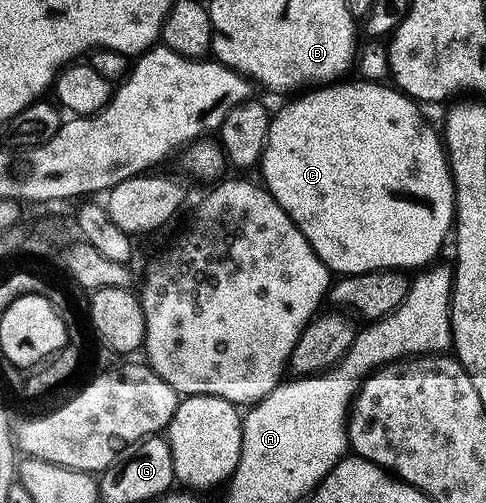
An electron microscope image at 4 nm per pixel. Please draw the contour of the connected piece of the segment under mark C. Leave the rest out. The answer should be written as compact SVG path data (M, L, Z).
M338 82L338 83L336 83L336 84L334 84L334 85L332 85L332 86L321 86L321 87L318 87L318 88L317 88L317 89L316 89L316 90L313 90L313 91L310 91L310 92L309 92L309 93L308 93L308 94L305 94L305 95L302 95L302 96L301 96L301 97L300 97L300 98L297 98L297 99L301 99L301 98L302 98L302 100L297 100L297 101L295 101L295 102L294 102L294 104L289 104L289 105L287 105L287 106L286 106L286 108L285 108L285 109L283 109L283 110L282 110L282 112L281 112L281 113L279 113L279 114L278 114L278 112L277 112L277 113L276 113L276 115L274 115L274 116L273 116L273 117L272 117L272 124L271 124L271 126L270 126L270 134L269 134L269 137L268 137L268 138L267 138L267 142L266 142L266 148L265 148L265 153L263 153L263 154L262 154L262 158L261 158L261 162L260 162L260 165L259 165L259 173L260 173L260 172L261 172L261 176L262 176L262 178L261 178L261 177L260 177L260 179L261 179L261 180L262 180L262 181L263 181L263 184L264 184L264 187L265 187L265 188L266 188L266 189L267 189L267 190L268 190L268 191L269 191L269 193L270 193L270 194L272 194L272 195L273 195L273 197L274 197L274 198L275 198L275 202L279 202L279 206L280 206L280 207L281 207L281 208L282 208L282 209L283 209L283 210L284 210L284 211L285 211L285 212L286 212L286 214L287 214L287 215L288 215L288 216L289 216L289 217L290 217L290 218L291 218L291 222L295 222L295 226L299 226L299 230L300 230L300 231L301 231L301 233L302 233L302 234L303 234L303 238L307 238L307 242L311 242L311 246L312 246L312 247L313 247L313 249L314 249L314 250L315 250L315 254L319 254L319 258L320 258L320 259L321 259L321 261L323 261L323 263L324 263L324 264L325 264L325 265L327 265L327 266L328 266L328 268L329 268L329 271L330 271L330 273L333 273L333 274L340 274L340 275L341 275L341 276L342 276L342 277L348 277L348 276L357 276L357 275L367 275L367 274L368 274L368 272L381 272L381 271L391 271L391 270L393 270L393 269L398 269L398 270L410 270L410 269L409 269L409 268L419 268L419 269L417 269L417 270L425 270L425 269L428 269L428 268L429 268L429 267L430 267L430 266L428 266L428 264L429 264L429 263L431 263L431 262L432 262L432 260L433 260L433 259L435 259L435 258L436 258L436 256L437 256L437 255L439 255L439 254L440 254L440 252L441 252L441 251L443 251L443 250L444 250L444 248L445 248L445 239L447 239L447 238L448 238L448 236L449 236L449 239L450 239L450 236L451 236L451 233L452 233L452 232L453 232L453 231L454 231L454 228L455 228L455 217L456 217L456 215L457 215L457 195L456 195L456 194L455 194L455 185L454 185L454 184L453 184L453 176L452 176L452 170L451 170L451 169L450 169L450 168L449 168L449 157L448 157L448 156L447 156L447 155L446 155L446 146L445 146L445 144L444 144L444 143L443 143L443 140L442 140L442 137L441 137L441 136L440 136L440 135L439 135L439 132L438 132L438 129L437 129L437 132L436 132L436 130L435 130L435 129L433 129L433 128L432 128L432 126L431 126L431 125L429 125L429 124L428 124L428 122L427 122L427 121L425 121L425 116L424 116L424 114L423 114L423 113L421 113L421 112L424 112L424 111L422 111L422 109L421 109L421 108L420 108L420 107L419 107L419 105L418 105L418 103L417 103L417 101L416 101L416 100L410 100L410 99L409 99L409 97L408 97L408 96L406 96L406 95L405 95L405 93L404 93L404 92L402 92L402 91L400 91L400 90L398 90L398 89L397 89L397 88L396 88L396 87L393 87L393 86L388 86L388 87L389 87L389 88L384 88L384 87L385 87L385 86L386 86L386 85L385 85L385 84L384 84L384 83L381 83L381 82L360 82L360 83L361 83L361 84L349 84L349 83L350 83L350 82Z

